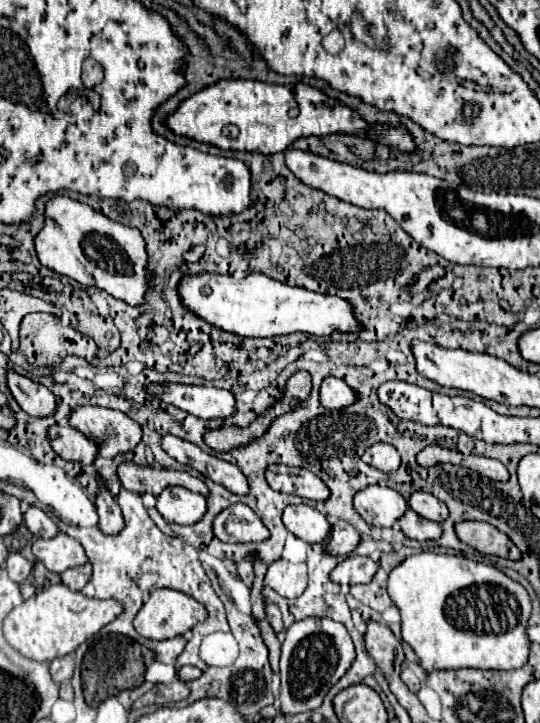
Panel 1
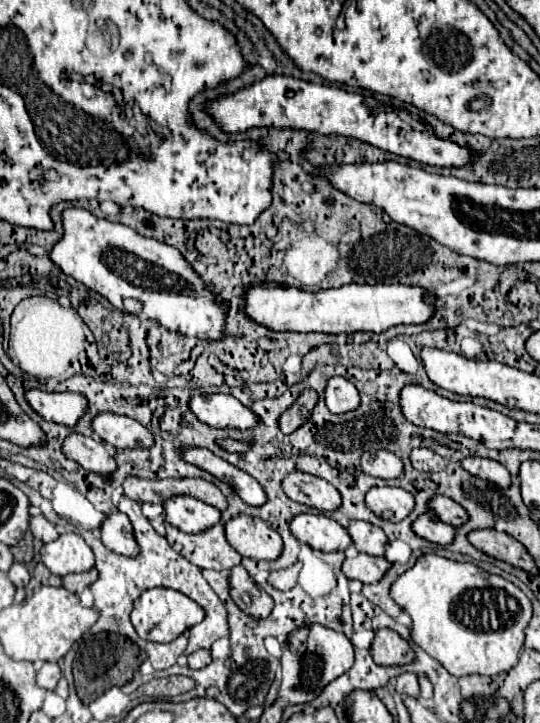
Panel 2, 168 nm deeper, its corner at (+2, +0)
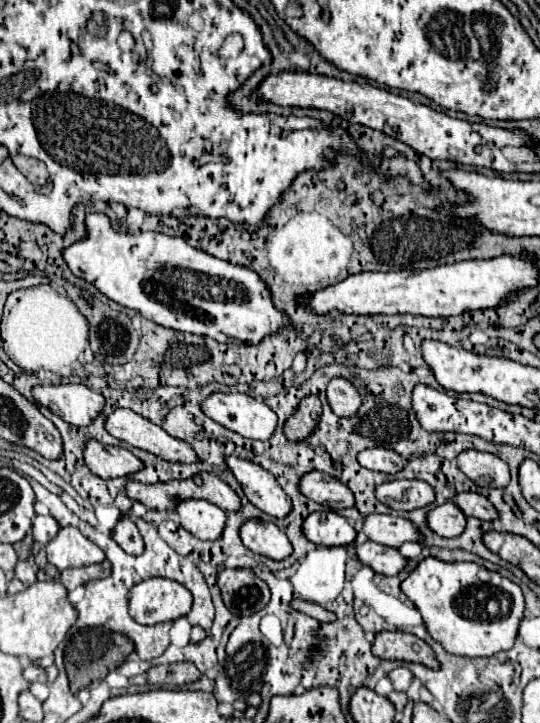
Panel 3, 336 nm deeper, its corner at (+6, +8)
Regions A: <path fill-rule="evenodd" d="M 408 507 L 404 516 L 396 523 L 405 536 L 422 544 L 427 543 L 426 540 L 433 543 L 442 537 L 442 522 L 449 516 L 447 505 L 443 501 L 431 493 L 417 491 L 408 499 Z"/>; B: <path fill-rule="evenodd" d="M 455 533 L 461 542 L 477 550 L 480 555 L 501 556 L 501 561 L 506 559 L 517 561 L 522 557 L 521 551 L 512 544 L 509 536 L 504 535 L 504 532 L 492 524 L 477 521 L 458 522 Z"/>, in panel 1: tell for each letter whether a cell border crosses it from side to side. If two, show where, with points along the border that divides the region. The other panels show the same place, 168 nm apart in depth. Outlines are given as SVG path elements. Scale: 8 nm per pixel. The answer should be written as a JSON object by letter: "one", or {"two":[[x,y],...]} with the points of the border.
{"A":{"two":[[409,509],[413,509],[420,515],[441,523]]},"B":"one"}

